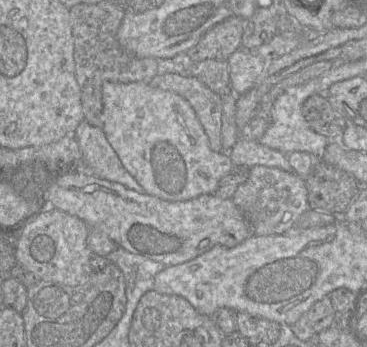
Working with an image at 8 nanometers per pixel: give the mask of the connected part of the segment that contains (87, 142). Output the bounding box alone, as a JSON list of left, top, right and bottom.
[75,120,144,193]

